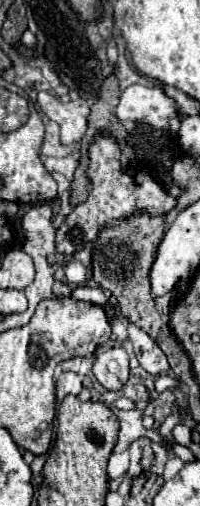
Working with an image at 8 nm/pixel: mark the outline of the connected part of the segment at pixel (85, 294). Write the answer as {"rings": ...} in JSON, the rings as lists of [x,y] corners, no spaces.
{"rings":[[[81,285],[81,287],[75,287],[75,293],[71,293],[73,299],[79,299],[79,301],[89,301],[93,305],[105,305],[107,299],[103,295],[103,289],[101,287],[91,287],[91,285]]]}

